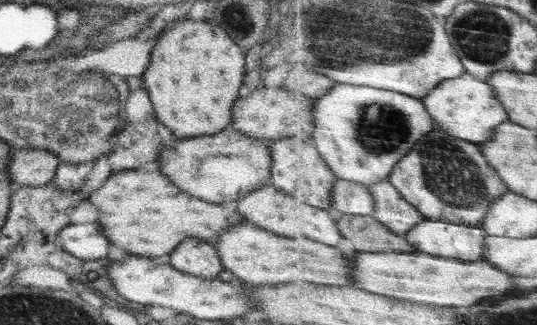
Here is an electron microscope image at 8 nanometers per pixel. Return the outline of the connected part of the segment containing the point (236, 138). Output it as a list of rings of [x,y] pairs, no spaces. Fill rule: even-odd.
[[[228,126],[219,133],[181,138],[159,153],[158,170],[194,198],[232,205],[246,193],[270,185],[272,157],[269,142],[252,138]]]

